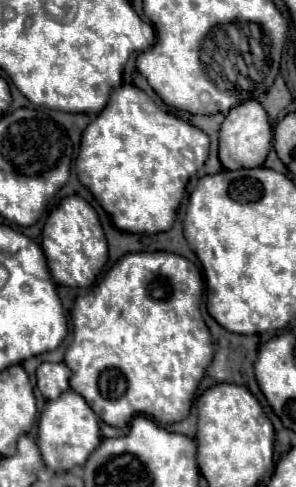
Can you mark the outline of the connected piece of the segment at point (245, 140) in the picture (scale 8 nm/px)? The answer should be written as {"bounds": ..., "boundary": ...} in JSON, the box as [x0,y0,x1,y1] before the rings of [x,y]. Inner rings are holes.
{"bounds":[219,99,271,171],"boundary":[[[255,99],[245,101],[237,107],[233,107],[225,121],[221,123],[221,131],[219,131],[219,159],[223,163],[225,169],[235,171],[239,167],[261,167],[269,149],[271,149],[271,123],[267,117],[267,111],[263,109],[263,105]]]}

